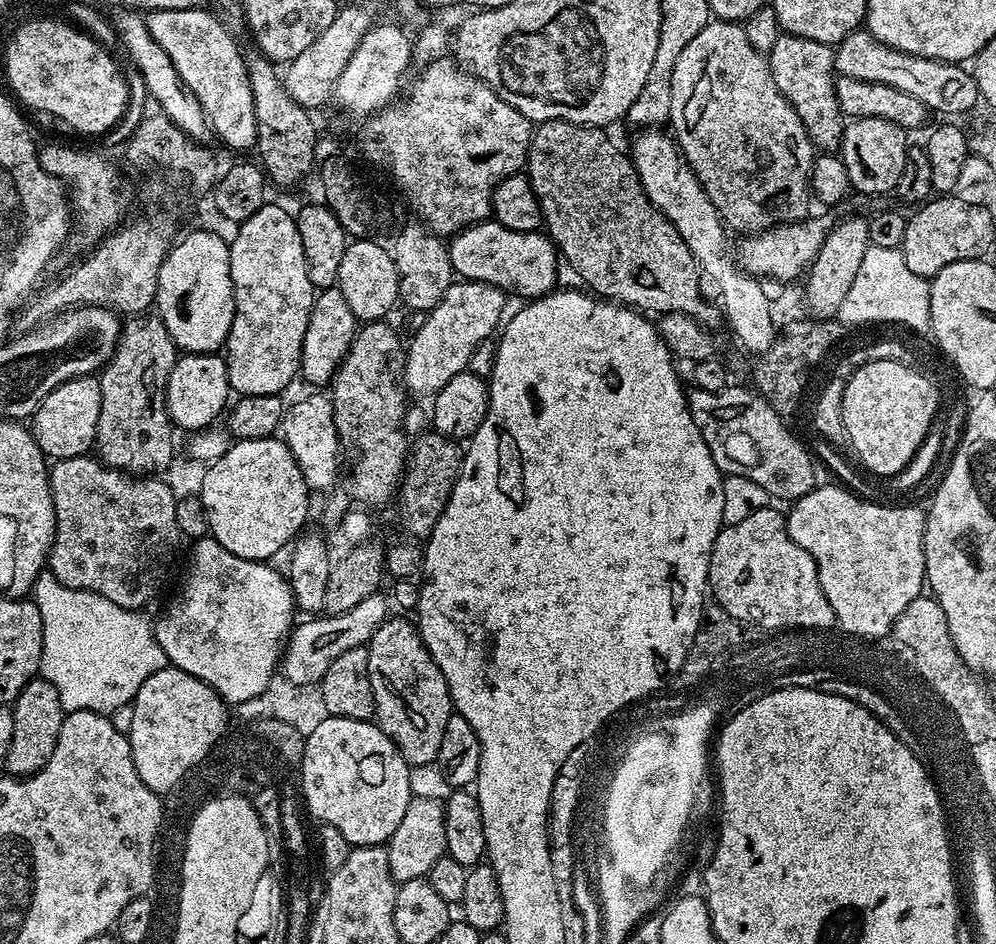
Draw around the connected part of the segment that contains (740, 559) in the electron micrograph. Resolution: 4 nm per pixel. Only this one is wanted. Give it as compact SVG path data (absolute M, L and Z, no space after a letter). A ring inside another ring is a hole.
M775 506L754 510L754 514L742 518L742 522L721 527L710 554L708 588L711 599L720 604L726 614L730 614L745 626L761 624L768 630L775 630L784 624L828 624L829 620L835 617L834 610L822 590L814 558L809 552L802 550L802 546L798 546L794 538L790 538L785 513L779 512Z

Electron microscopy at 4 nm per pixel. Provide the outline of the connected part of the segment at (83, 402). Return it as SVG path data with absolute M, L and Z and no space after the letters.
M95 375L79 376L62 382L62 386L50 390L50 394L42 398L30 417L30 431L45 457L53 461L87 456L96 443L98 414L102 414L100 381Z

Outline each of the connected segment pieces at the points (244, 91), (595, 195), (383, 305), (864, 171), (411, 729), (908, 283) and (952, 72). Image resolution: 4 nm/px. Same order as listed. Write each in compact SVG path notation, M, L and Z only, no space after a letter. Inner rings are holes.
M194 6L190 10L149 12L146 16L148 29L154 38L154 42L158 42L158 46L162 46L162 50L166 50L166 54L170 54L170 62L174 66L174 70L178 70L184 85L191 90L194 98L198 98L202 110L208 116L208 123L212 125L215 139L217 141L220 139L226 147L233 148L236 152L244 152L247 148L249 150L255 149L256 115L254 114L254 98L250 90L250 78L246 74L241 45L236 45L235 38L224 29L225 21L219 15L213 14L211 16L210 13L202 12L199 8Z
M546 120L543 121L532 133L532 145L528 147L528 163L526 165L526 175L528 181L532 183L534 194L540 203L540 209L544 215L543 227L546 229L547 235L552 237L553 244L556 245L559 255L568 259L568 264L589 284L587 287L591 289L597 297L607 298L612 302L619 302L625 306L635 306L640 310L648 310L644 308L653 308L656 314L666 312L680 312L684 316L689 316L695 320L701 328L705 330L713 330L722 324L722 312L715 304L707 304L704 301L704 292L700 289L700 278L702 272L696 263L696 258L691 250L688 249L686 242L679 234L674 225L669 222L667 217L652 204L650 198L647 197L646 190L643 189L642 182L639 180L638 173L635 172L635 166L629 153L624 148L620 149L610 137L607 136L604 128L590 128L583 124L571 124L565 120Z
M353 239L342 254L342 266L338 266L338 278L336 283L346 298L346 306L350 306L352 313L356 315L357 321L371 322L373 320L384 320L387 312L391 310L400 300L400 287L398 286L398 270L391 251L388 252L380 244L375 244L375 239Z
M882 118L852 120L845 127L844 139L838 149L838 155L846 166L849 185L868 196L880 196L883 192L895 193L910 147L910 141L904 136L907 136L905 129Z
M396 614L389 615L368 641L370 686L376 703L375 723L392 739L397 750L412 766L428 766L435 761L446 722L454 715L452 695L442 678L442 670L426 650L415 623Z
M869 245L837 319L850 328L858 324L892 322L926 334L931 331L930 288L925 277L914 274L906 266L901 249Z
M859 28L841 40L835 47L835 66L839 75L860 81L885 82L914 95L933 113L948 114L954 118L960 112L970 111L980 102L977 82L965 67L951 61L923 59L886 47L874 39L867 29Z

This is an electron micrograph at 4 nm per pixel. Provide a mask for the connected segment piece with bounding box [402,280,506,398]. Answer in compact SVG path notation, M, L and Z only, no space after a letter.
M464 280L454 282L446 290L446 294L434 306L432 311L423 317L424 325L416 332L416 337L412 341L407 341L406 355L402 361L402 383L409 393L416 396L435 397L437 392L454 378L454 374L465 371L470 362L470 354L474 354L474 346L478 342L489 339L493 335L492 331L501 323L500 315L504 312L505 293L501 289L495 288L493 284L482 284L478 280Z

